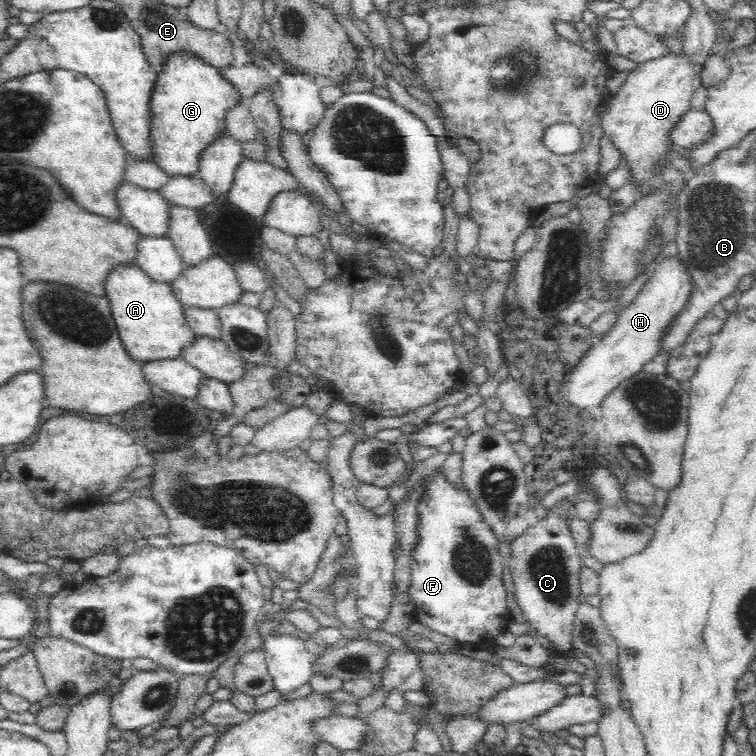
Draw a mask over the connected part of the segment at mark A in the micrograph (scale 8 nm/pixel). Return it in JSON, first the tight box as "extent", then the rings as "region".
{"extent":[105,265,197,363],"region":[[[136,265],[117,266],[114,272],[108,275],[105,289],[121,342],[135,361],[149,363],[183,358],[183,350],[196,340],[197,335],[192,332],[186,322],[185,308],[175,297],[171,286],[163,282],[154,282],[140,267]]]}

